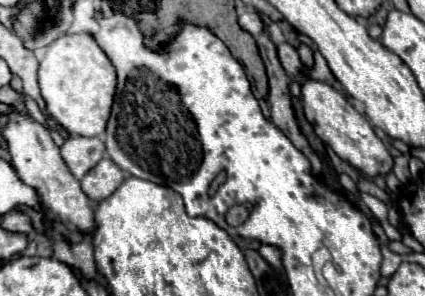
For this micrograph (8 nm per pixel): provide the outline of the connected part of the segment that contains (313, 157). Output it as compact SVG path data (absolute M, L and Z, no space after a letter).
M264 32L260 38L256 38L258 48L260 48L260 56L266 64L266 74L268 74L268 104L270 104L270 120L292 140L292 144L304 152L304 156L312 162L312 170L314 174L320 174L322 170L322 162L318 158L318 154L310 148L308 140L302 136L294 112L292 112L292 102L290 102L290 92L288 92L288 84L290 78L284 74L278 54L276 54L276 46L270 42L268 34Z

